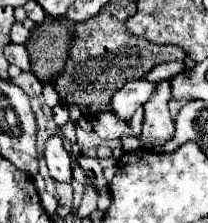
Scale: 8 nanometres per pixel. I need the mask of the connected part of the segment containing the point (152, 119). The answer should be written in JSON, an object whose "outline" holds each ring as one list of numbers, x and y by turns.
{"outline":[[161,80,159,90,155,92,155,98,145,104,145,120,143,120,143,134,141,134,141,146,147,144,165,144,173,138,175,122,169,114,167,100,171,96,171,80]]}

